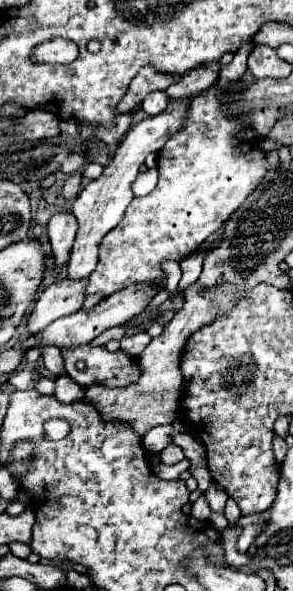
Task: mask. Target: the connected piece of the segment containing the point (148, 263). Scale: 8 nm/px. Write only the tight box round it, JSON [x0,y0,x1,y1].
[86,41,266,295]

